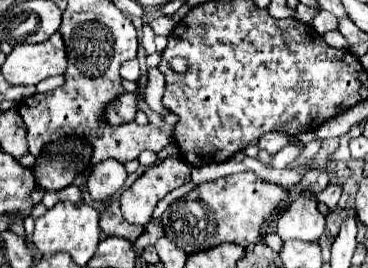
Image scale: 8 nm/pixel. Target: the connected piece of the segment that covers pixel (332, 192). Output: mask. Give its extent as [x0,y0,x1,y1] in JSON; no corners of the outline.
[318,183,342,209]

